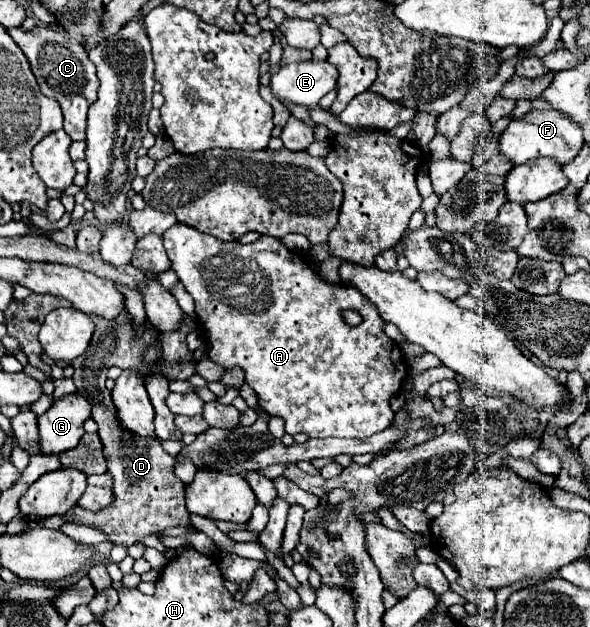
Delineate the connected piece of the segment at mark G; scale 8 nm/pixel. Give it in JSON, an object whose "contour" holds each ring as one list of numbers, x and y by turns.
{"contour":[[78,392,66,394,38,416,44,454,60,454,76,448,84,436,84,422,92,416,92,404]]}

